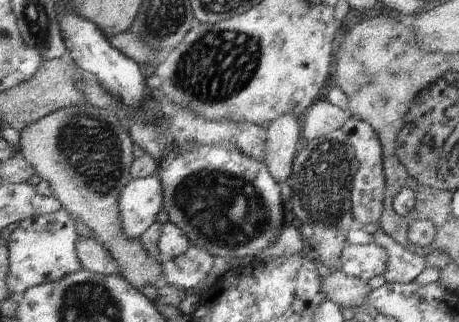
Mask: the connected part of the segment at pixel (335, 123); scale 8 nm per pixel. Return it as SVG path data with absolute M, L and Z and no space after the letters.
M325 99L312 104L303 114L302 138L303 140L314 141L326 137L333 131L342 130L351 114L342 111L340 107Z

